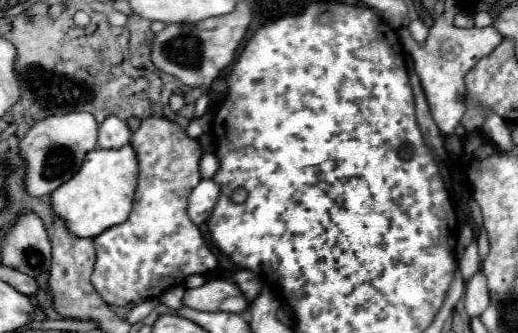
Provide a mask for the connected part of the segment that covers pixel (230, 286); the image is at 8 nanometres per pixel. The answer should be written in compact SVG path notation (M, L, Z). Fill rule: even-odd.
M212 279L198 289L186 289L184 307L208 313L244 313L250 301L232 279Z

